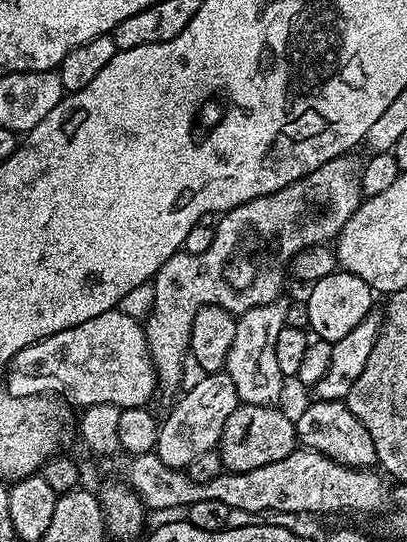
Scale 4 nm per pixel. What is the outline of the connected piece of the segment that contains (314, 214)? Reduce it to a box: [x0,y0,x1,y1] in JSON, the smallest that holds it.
[143,156,363,395]

